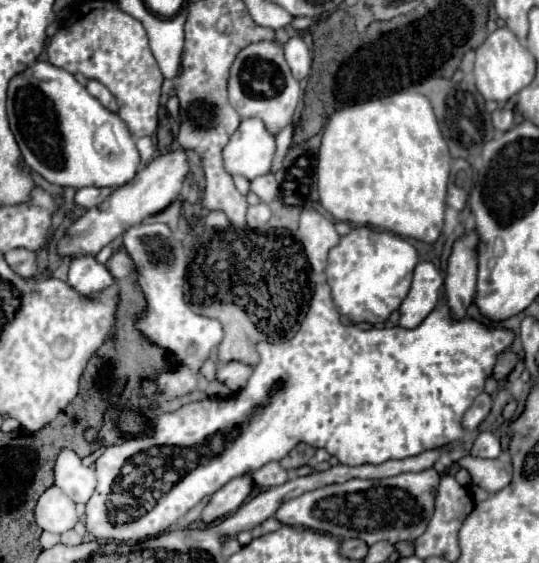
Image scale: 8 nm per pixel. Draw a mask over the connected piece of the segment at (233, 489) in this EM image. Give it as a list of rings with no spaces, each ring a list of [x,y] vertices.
[[[245,474],[241,478],[233,478],[233,482],[227,482],[221,490],[217,490],[209,502],[205,504],[205,508],[201,510],[201,520],[205,524],[211,524],[223,516],[233,514],[253,492],[253,478],[251,474]]]

